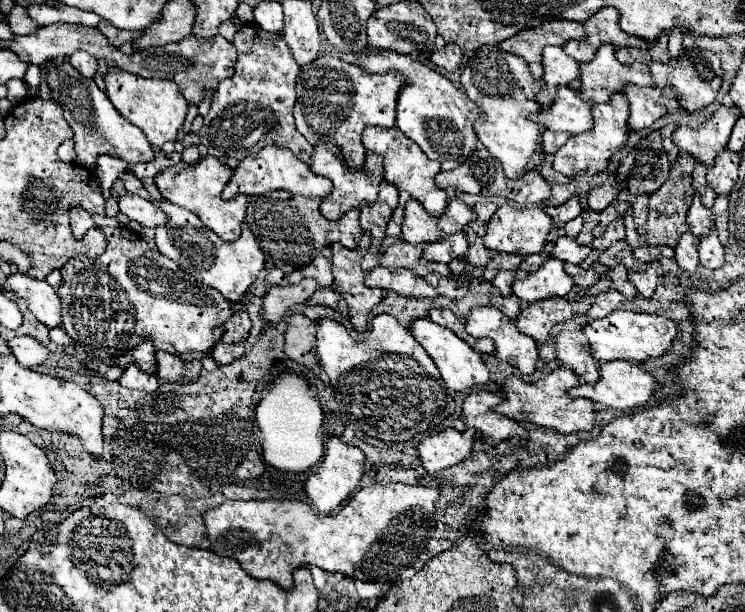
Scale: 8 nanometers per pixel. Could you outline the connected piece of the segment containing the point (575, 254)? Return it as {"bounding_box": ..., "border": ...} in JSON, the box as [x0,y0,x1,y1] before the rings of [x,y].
{"bounding_box":[552,236,592,264],"border":[[[560,236],[556,240],[556,246],[552,250],[552,258],[564,260],[564,262],[572,262],[572,264],[582,264],[582,260],[590,254],[592,246],[586,244],[578,244],[576,238],[570,236]]]}

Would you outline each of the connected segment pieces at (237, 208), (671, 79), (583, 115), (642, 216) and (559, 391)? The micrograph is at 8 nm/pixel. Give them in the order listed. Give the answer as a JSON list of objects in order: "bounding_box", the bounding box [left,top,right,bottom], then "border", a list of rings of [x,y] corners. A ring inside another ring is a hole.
[{"bounding_box":[154,156,248,242],"border":[[[204,156],[202,160],[198,160],[196,164],[188,166],[184,162],[178,162],[172,168],[162,170],[160,174],[154,176],[154,182],[160,190],[160,194],[168,200],[174,202],[186,210],[190,210],[192,214],[196,214],[210,230],[214,230],[222,240],[232,242],[240,236],[240,224],[246,216],[246,206],[248,206],[248,198],[246,196],[234,196],[232,200],[222,200],[220,192],[224,190],[226,182],[230,180],[232,170],[222,164],[218,158],[212,156]]]},{"bounding_box":[650,48,722,112],"border":[[[692,48],[692,50],[682,50],[680,58],[672,58],[666,64],[660,62],[650,62],[650,74],[656,86],[666,88],[666,86],[674,86],[678,96],[680,96],[680,104],[682,108],[694,112],[694,110],[702,110],[708,104],[714,102],[716,92],[720,88],[722,82],[722,68],[720,68],[720,60],[714,52],[710,50],[702,50],[702,48]]]},{"bounding_box":[530,86,592,134],"border":[[[562,86],[556,92],[556,100],[550,106],[540,108],[540,112],[530,114],[530,120],[548,130],[580,134],[592,126],[592,112],[590,106],[578,96],[578,92]]]},{"bounding_box":[618,190,650,226],"border":[[[622,190],[620,194],[618,194],[618,200],[626,200],[626,202],[630,202],[632,204],[632,208],[634,208],[634,222],[638,224],[638,226],[642,226],[644,222],[646,222],[646,218],[648,218],[648,198],[650,196],[640,196],[640,194],[630,194],[630,190]]]},{"bounding_box":[494,368,596,434],"border":[[[556,368],[554,370],[554,388],[546,384],[546,380],[538,380],[538,382],[526,382],[518,376],[508,376],[502,382],[502,402],[494,408],[494,412],[504,414],[512,420],[518,422],[530,422],[536,426],[548,426],[554,428],[558,432],[570,434],[570,432],[578,432],[578,430],[590,430],[594,426],[594,418],[596,418],[596,410],[594,404],[586,398],[570,398],[566,392],[574,386],[578,386],[578,376],[566,368]]]}]

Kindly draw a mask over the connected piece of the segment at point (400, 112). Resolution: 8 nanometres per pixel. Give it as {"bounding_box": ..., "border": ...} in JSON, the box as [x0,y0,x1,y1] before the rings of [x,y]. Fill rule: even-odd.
{"bounding_box":[356,46,478,170],"border":[[[368,46],[360,50],[356,58],[358,66],[366,68],[368,72],[386,72],[390,68],[398,70],[406,78],[406,84],[398,94],[396,126],[408,138],[412,138],[426,152],[426,156],[438,160],[442,164],[442,170],[456,168],[470,156],[472,150],[476,150],[476,134],[472,128],[474,116],[478,116],[476,106],[468,100],[464,90],[458,90],[446,76],[408,54],[398,54],[392,50],[374,50]]]}

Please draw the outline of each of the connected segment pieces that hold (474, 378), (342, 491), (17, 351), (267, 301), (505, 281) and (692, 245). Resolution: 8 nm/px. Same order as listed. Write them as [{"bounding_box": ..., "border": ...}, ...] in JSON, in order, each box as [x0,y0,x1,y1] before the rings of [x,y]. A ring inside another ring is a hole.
[{"bounding_box":[410,316,488,392],"border":[[[428,316],[426,318],[414,318],[410,324],[410,332],[416,338],[416,342],[428,352],[428,356],[438,366],[442,380],[450,390],[462,392],[474,384],[486,384],[488,382],[488,368],[482,362],[482,356],[472,350],[464,340],[460,340],[452,330],[446,330],[444,326],[434,324]]]},{"bounding_box":[304,436,364,514],"border":[[[332,436],[325,444],[324,460],[321,461],[318,470],[308,476],[308,480],[304,482],[304,490],[318,512],[330,514],[342,500],[346,500],[356,490],[356,486],[360,484],[362,472],[364,472],[362,450],[358,446],[344,444],[338,436]]]},{"bounding_box":[8,336,54,368],"border":[[[16,336],[8,342],[12,354],[18,358],[18,362],[26,368],[34,368],[44,364],[54,352],[48,346],[42,346],[36,338],[30,336]]]},{"bounding_box":[264,278,318,324],"border":[[[304,278],[300,284],[292,284],[292,286],[274,284],[264,298],[264,318],[274,324],[280,322],[282,314],[290,306],[308,300],[316,288],[318,284],[312,278]]]},{"bounding_box":[492,270,516,296],"border":[[[500,270],[496,274],[496,278],[492,280],[492,284],[502,292],[502,296],[510,296],[510,292],[512,292],[510,286],[512,286],[514,278],[516,278],[516,272],[512,272],[512,270]]]},{"bounding_box":[674,232,698,272],"border":[[[686,232],[680,236],[678,240],[680,244],[674,248],[676,252],[676,262],[682,270],[688,270],[688,272],[696,272],[698,268],[698,238],[694,238],[692,232]]]}]

